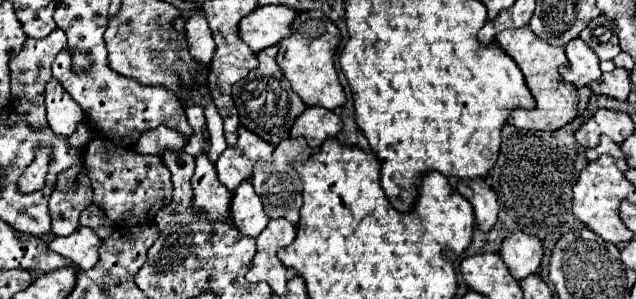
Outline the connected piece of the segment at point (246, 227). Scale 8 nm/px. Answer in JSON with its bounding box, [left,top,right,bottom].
[230,181,270,237]

